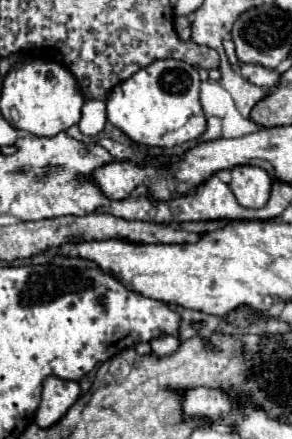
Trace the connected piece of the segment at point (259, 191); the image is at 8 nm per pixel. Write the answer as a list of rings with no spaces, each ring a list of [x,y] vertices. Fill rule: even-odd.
[[[235,166],[231,170],[231,192],[245,208],[261,208],[269,200],[271,178],[257,166]]]

